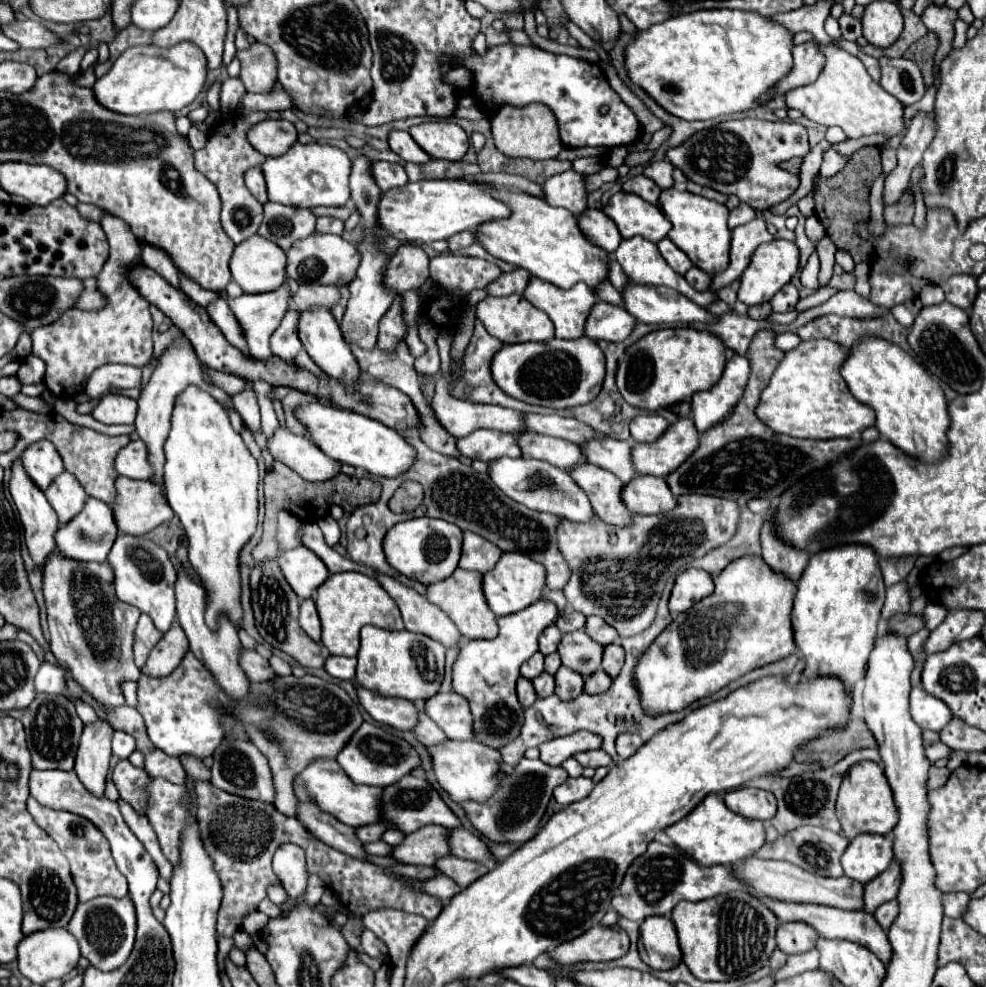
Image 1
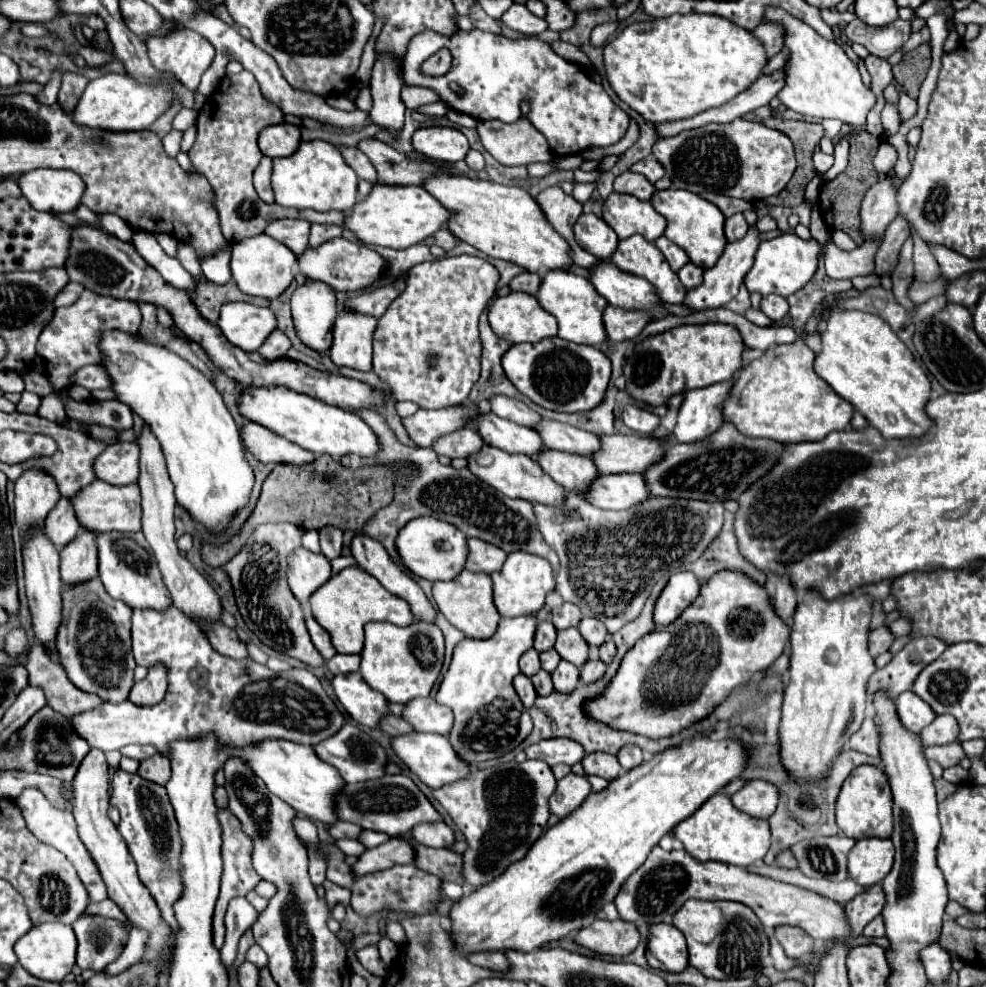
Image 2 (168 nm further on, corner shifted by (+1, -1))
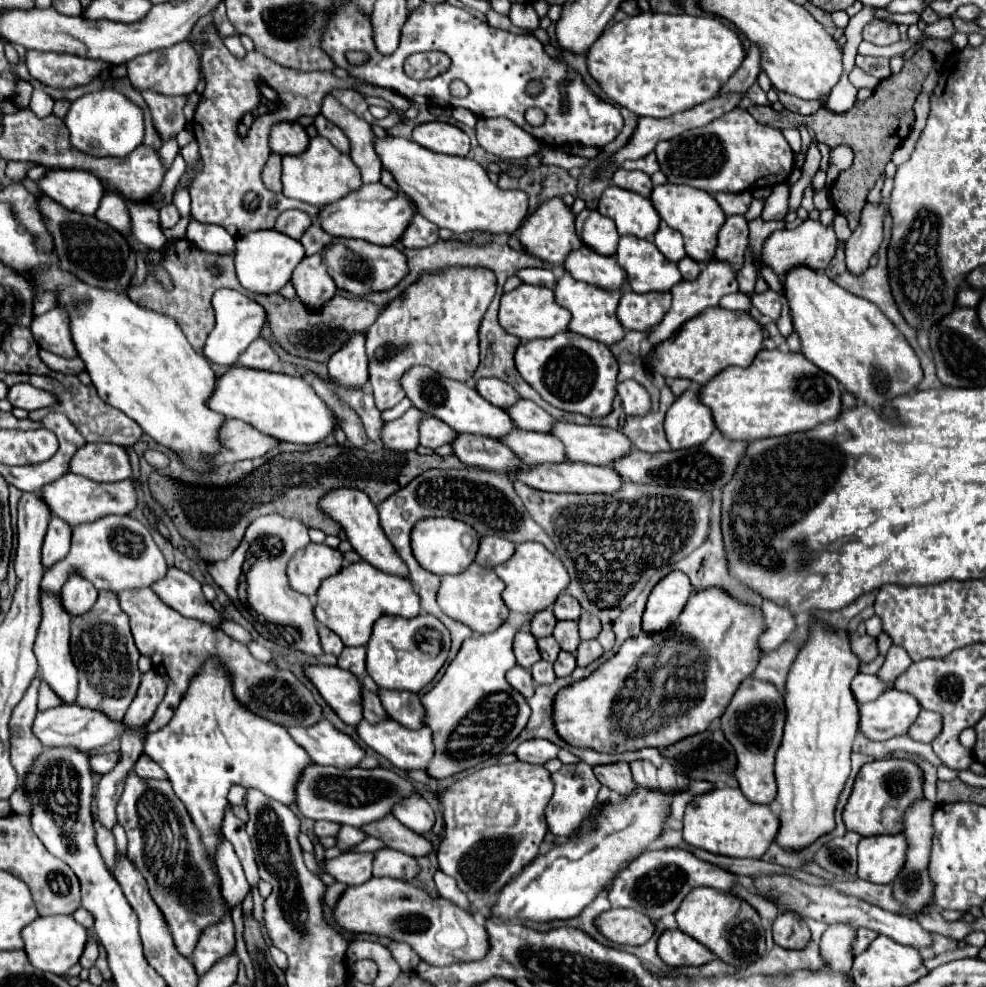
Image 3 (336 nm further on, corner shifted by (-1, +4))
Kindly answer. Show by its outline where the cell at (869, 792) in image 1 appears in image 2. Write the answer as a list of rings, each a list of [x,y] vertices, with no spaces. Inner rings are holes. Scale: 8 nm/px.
[[[861,765],[851,771],[837,797],[837,825],[847,837],[853,839],[891,837],[893,831],[891,809],[893,809],[893,795],[885,771],[875,765]]]

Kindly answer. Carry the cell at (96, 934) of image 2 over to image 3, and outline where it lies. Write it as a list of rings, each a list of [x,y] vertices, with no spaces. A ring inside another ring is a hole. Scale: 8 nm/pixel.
[[[91,934],[91,936],[87,938],[87,944],[85,944],[85,950],[83,950],[83,954],[81,954],[81,960],[79,960],[79,964],[81,964],[83,968],[91,968],[91,966],[95,964],[97,956],[99,956],[99,946],[97,946],[97,940],[95,940],[95,936]]]

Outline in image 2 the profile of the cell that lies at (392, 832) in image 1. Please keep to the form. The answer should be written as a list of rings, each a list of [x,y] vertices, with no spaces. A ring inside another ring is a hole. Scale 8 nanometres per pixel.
[[[363,831],[363,833],[359,833],[361,837],[357,837],[359,839],[359,843],[363,843],[367,849],[371,849],[371,847],[377,847],[377,845],[381,845],[381,843],[385,843],[389,837],[387,835],[383,835],[383,833],[375,833],[375,831]]]

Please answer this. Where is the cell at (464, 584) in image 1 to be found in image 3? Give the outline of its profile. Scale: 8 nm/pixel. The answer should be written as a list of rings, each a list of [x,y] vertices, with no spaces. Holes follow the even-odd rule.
[[[473,562],[465,572],[441,578],[441,586],[439,586],[439,592],[437,592],[437,602],[449,618],[469,626],[477,634],[491,634],[509,616],[509,608],[501,600],[503,588],[505,588],[503,580],[497,578],[497,574],[491,568],[483,568],[483,566],[477,566]]]

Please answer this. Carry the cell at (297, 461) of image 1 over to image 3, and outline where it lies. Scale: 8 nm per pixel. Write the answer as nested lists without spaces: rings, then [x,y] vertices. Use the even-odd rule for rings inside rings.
[[[227,420],[221,428],[221,440],[223,450],[213,460],[215,464],[259,458],[279,446],[277,438],[265,436],[263,432],[257,432],[251,424],[245,424],[241,420]]]

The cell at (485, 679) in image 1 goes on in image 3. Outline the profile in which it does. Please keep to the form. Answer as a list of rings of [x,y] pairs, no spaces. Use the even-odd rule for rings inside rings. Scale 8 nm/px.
[[[505,622],[499,630],[493,634],[481,634],[471,636],[461,644],[461,652],[453,658],[453,662],[447,666],[443,678],[431,688],[423,698],[423,706],[427,710],[427,726],[433,730],[435,740],[435,758],[431,760],[427,774],[435,780],[443,780],[447,776],[453,776],[457,772],[463,772],[467,768],[473,768],[491,756],[503,752],[525,728],[531,716],[531,708],[527,700],[505,680],[505,674],[509,668],[513,668],[515,656],[513,656],[513,638],[519,630],[513,628],[509,622]]]

